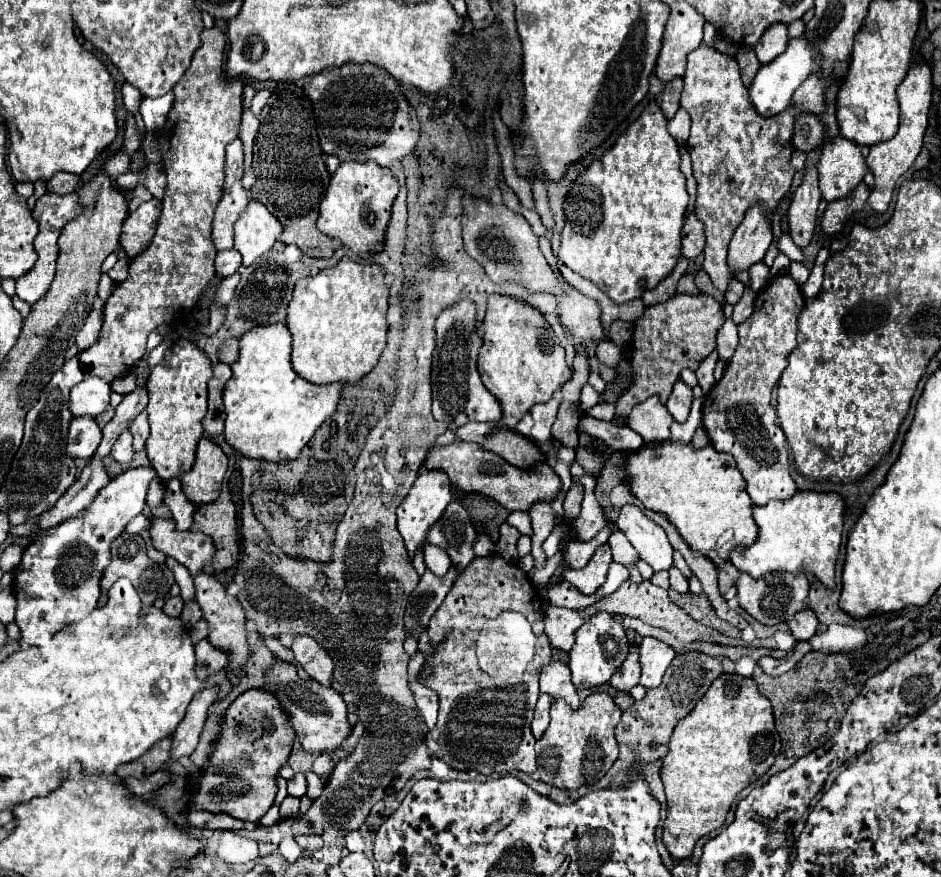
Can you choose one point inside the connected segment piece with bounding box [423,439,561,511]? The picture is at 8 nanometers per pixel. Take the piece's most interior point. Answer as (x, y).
(470, 468)

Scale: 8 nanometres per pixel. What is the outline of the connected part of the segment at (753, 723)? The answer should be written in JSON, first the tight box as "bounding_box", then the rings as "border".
{"bounding_box":[661,673,781,859],"border":[[[723,673],[717,677],[709,691],[699,701],[697,709],[689,717],[681,719],[675,727],[675,733],[669,741],[669,753],[661,765],[661,781],[665,785],[667,797],[667,819],[663,825],[663,843],[673,859],[687,859],[693,853],[695,841],[699,841],[709,831],[721,827],[725,817],[737,797],[747,785],[755,783],[761,775],[767,773],[771,763],[781,751],[781,739],[775,731],[773,709],[769,699],[765,699],[751,677],[741,677],[737,673]]]}

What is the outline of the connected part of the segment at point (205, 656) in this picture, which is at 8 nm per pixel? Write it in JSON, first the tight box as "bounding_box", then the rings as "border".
{"bounding_box":[195,639,229,677],"border":[[[207,639],[199,641],[195,645],[195,655],[197,655],[197,673],[199,677],[209,677],[211,673],[217,673],[217,671],[225,671],[227,665],[229,665],[229,657],[227,653],[221,653],[219,649],[211,647],[211,643]]]}

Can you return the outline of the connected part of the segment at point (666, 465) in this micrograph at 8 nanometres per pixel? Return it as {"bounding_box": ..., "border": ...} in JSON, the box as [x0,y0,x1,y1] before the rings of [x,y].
{"bounding_box":[621,441,757,559],"border":[[[665,441],[657,445],[643,443],[637,451],[629,451],[629,455],[621,461],[621,467],[629,481],[631,493],[645,505],[645,509],[665,515],[691,549],[703,551],[705,555],[709,551],[717,551],[721,559],[729,559],[729,551],[735,545],[751,545],[755,541],[757,525],[751,517],[753,503],[745,491],[745,481],[731,455],[719,453],[711,445],[695,449],[693,445],[683,445],[681,441]]]}

